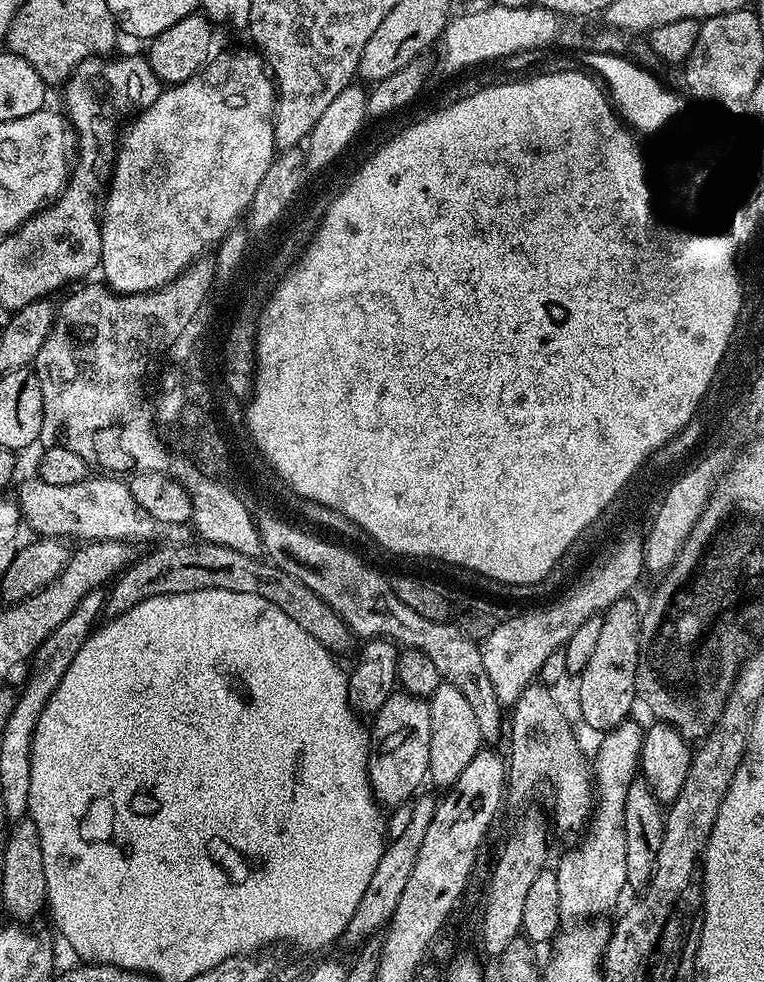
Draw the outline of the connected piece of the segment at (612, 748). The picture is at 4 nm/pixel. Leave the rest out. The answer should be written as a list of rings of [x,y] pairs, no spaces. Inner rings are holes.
[[[635,719],[623,720],[618,727],[599,737],[596,761],[590,764],[594,777],[594,807],[587,822],[586,831],[580,837],[580,845],[568,852],[554,865],[558,878],[558,902],[560,915],[568,922],[584,922],[589,918],[600,918],[620,900],[620,891],[627,885],[625,863],[625,827],[623,806],[626,792],[632,780],[637,779],[640,767],[640,747],[644,732],[635,724]]]

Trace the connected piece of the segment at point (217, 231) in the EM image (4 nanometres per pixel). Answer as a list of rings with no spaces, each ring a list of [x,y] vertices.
[[[240,48],[237,52],[224,52],[213,55],[208,65],[198,74],[194,74],[186,82],[165,87],[160,93],[158,102],[143,109],[140,116],[124,132],[120,140],[120,148],[115,149],[116,165],[112,168],[112,179],[108,182],[106,195],[102,200],[100,217],[100,233],[102,234],[102,258],[100,268],[104,277],[103,283],[122,296],[133,296],[143,292],[153,292],[166,286],[174,278],[181,276],[191,264],[205,255],[204,252],[215,249],[227,233],[241,223],[242,217],[251,206],[251,199],[257,193],[261,179],[269,169],[278,149],[274,138],[274,122],[272,116],[276,112],[276,85],[264,63],[263,56],[255,50]]]

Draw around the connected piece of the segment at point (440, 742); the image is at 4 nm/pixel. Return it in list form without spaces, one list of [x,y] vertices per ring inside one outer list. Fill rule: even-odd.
[[[441,682],[438,690],[429,697],[430,710],[430,766],[429,781],[440,786],[442,790],[450,788],[473,761],[474,754],[481,751],[482,734],[470,704],[454,686]]]

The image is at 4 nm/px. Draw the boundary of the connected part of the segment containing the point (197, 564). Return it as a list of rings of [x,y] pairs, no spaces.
[[[195,542],[196,544],[168,544],[165,548],[156,548],[153,552],[148,552],[144,557],[133,559],[119,575],[115,577],[112,589],[107,589],[106,599],[103,607],[103,615],[111,618],[121,616],[126,610],[130,610],[146,598],[154,596],[173,596],[174,594],[186,594],[187,592],[197,592],[198,590],[234,590],[234,594],[258,594],[266,598],[266,602],[274,602],[282,614],[290,614],[306,634],[310,634],[333,654],[341,654],[354,643],[352,631],[342,622],[342,618],[326,602],[306,586],[302,586],[300,581],[295,580],[290,574],[286,574],[281,568],[264,558],[247,556],[238,550],[230,550],[230,546],[218,546],[207,542]]]

